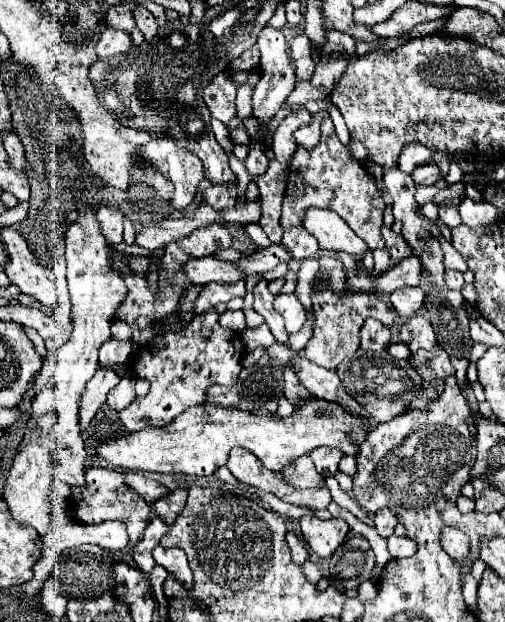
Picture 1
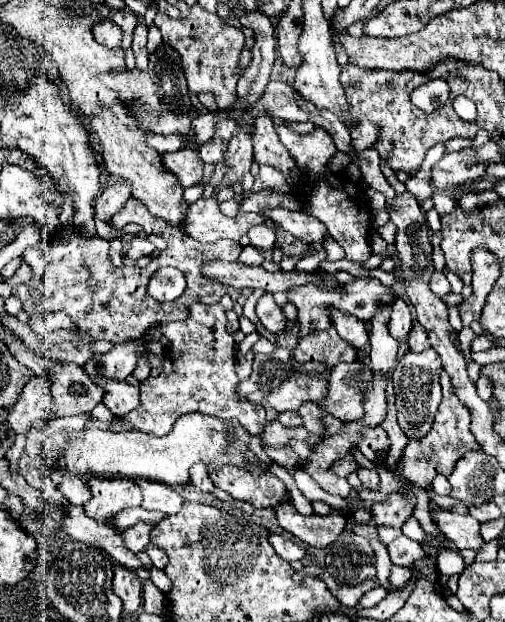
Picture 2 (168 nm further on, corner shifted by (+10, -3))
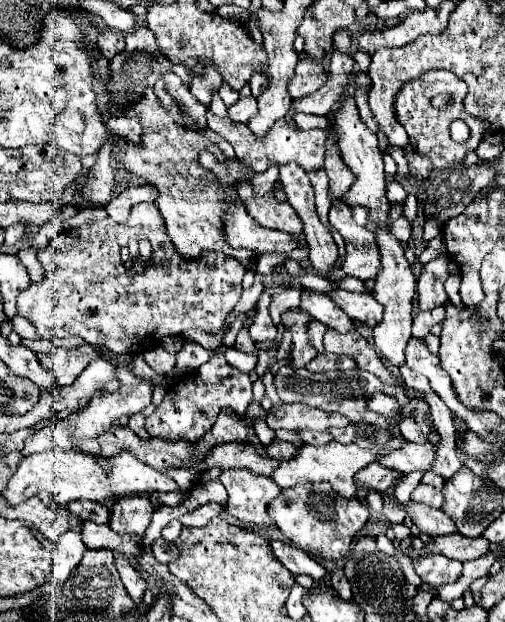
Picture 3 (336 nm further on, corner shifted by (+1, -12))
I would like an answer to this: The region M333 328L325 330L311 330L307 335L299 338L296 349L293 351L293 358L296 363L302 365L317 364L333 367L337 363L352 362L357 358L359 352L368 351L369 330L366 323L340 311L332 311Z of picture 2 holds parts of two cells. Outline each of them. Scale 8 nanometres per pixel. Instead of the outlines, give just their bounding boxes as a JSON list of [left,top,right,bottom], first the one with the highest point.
[[332,311,369,352],[293,328,358,367]]

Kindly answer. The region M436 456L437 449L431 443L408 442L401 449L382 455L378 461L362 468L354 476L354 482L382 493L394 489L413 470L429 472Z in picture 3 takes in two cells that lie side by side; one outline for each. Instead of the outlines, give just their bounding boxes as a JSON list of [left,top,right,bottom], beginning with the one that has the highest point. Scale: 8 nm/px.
[[378,442,437,474],[354,461,405,492]]

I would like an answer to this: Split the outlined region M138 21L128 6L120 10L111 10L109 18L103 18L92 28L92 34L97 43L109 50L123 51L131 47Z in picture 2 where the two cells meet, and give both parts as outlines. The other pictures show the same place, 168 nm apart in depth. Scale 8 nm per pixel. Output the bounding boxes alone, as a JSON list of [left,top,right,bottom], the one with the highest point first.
[[109,6,139,51],[92,18,123,50]]

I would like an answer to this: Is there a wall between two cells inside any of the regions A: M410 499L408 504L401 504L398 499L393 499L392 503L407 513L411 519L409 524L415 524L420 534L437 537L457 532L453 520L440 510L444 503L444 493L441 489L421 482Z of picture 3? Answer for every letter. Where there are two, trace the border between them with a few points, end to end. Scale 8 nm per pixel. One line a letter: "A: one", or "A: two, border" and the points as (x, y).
A: two, border (411, 501), (424, 502), (429, 506), (439, 509)

